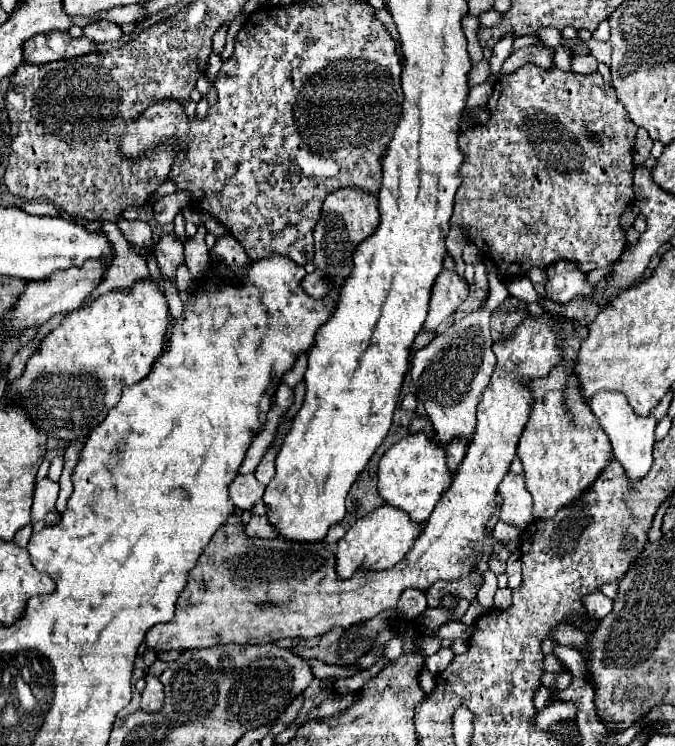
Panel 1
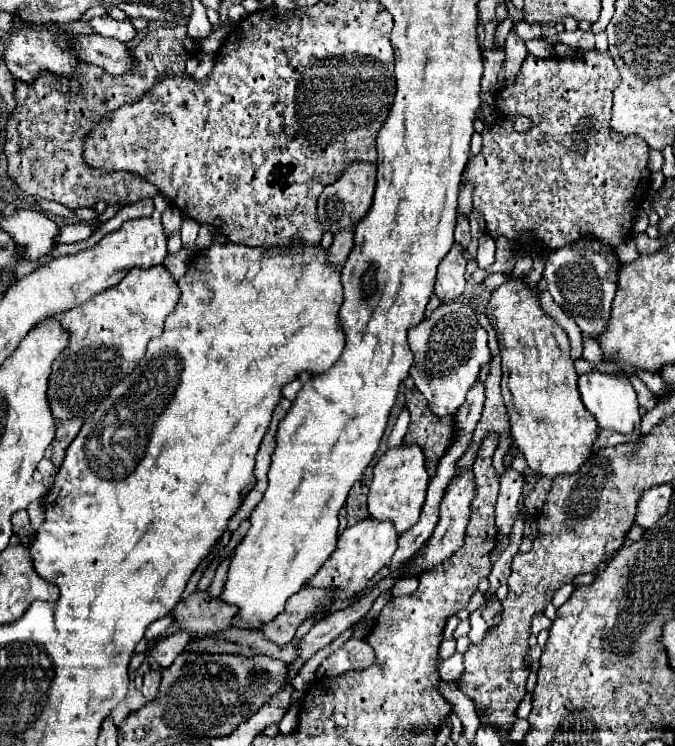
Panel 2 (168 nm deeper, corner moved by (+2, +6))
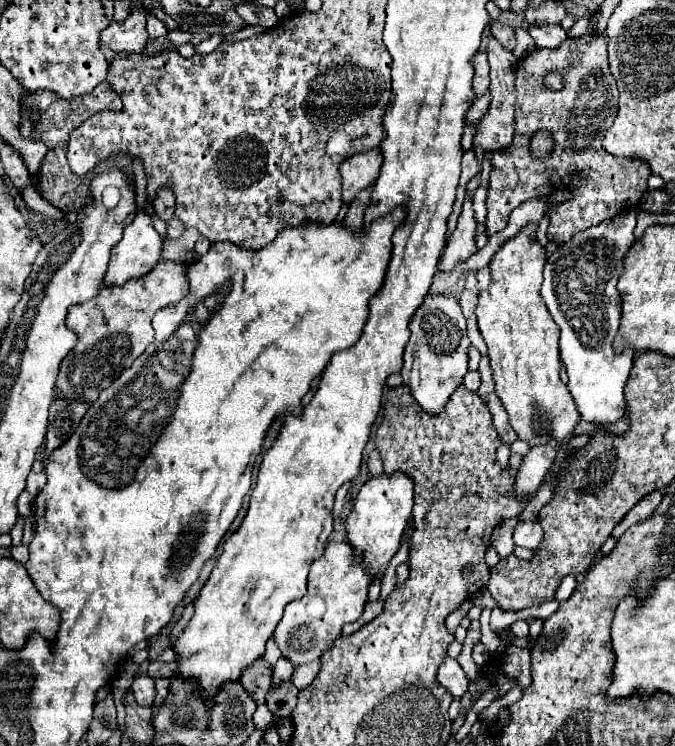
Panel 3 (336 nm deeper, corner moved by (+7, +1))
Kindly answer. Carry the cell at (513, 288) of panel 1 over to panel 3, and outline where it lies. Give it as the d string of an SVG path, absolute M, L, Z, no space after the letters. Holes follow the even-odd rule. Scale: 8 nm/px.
M640 207L632 211L624 211L616 215L610 221L604 221L600 225L588 227L580 233L576 233L564 247L558 247L546 261L544 267L544 283L542 283L542 299L554 317L554 321L560 327L560 359L568 371L568 391L576 401L578 413L582 421L594 421L594 423L616 423L626 415L626 399L624 399L624 387L628 381L628 373L632 369L632 351L624 351L622 355L616 355L612 351L612 341L620 325L620 295L616 291L616 281L620 275L620 263L626 251L630 249L634 241L634 227L638 219Z

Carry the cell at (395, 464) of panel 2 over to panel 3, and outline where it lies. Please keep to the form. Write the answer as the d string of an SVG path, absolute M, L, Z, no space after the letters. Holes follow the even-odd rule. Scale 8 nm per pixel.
M402 471L382 473L380 477L370 477L354 503L352 513L346 519L348 543L354 547L358 557L364 557L366 567L370 567L376 579L382 579L382 571L386 569L392 555L400 549L400 537L412 517L412 501L414 497L414 483Z

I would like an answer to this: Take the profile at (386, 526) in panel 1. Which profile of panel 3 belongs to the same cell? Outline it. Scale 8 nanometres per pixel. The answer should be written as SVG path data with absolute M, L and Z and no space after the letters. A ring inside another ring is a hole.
M348 541L328 543L324 555L310 567L308 593L286 605L284 617L276 627L274 635L282 655L294 665L318 659L340 637L342 625L354 623L354 619L362 615L370 583L372 573L362 561L358 563L358 557Z

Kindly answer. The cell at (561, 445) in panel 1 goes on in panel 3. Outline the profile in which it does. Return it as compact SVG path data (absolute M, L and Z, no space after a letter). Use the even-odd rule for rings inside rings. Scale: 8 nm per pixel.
M536 223L526 225L498 249L490 261L492 281L488 289L480 293L480 303L476 307L478 327L488 345L496 395L508 411L510 425L518 439L526 441L530 447L550 441L564 443L564 439L574 435L580 423L574 399L560 381L560 329L540 297L546 253L534 237L536 227Z

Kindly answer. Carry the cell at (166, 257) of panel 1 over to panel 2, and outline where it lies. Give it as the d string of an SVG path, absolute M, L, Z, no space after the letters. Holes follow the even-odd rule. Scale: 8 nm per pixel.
M169 206L165 212L163 212L163 228L165 228L165 234L173 234L181 228L181 212L175 208L175 206Z

